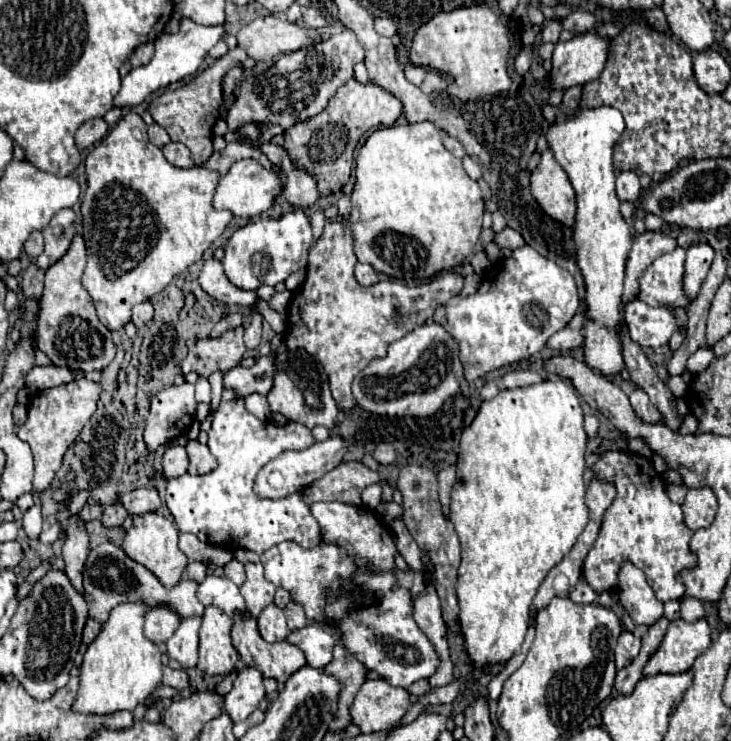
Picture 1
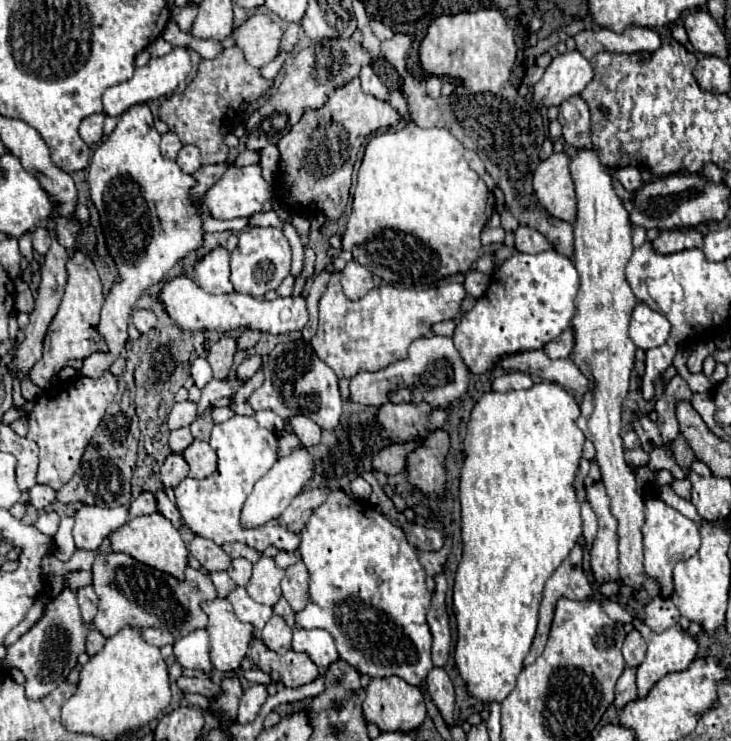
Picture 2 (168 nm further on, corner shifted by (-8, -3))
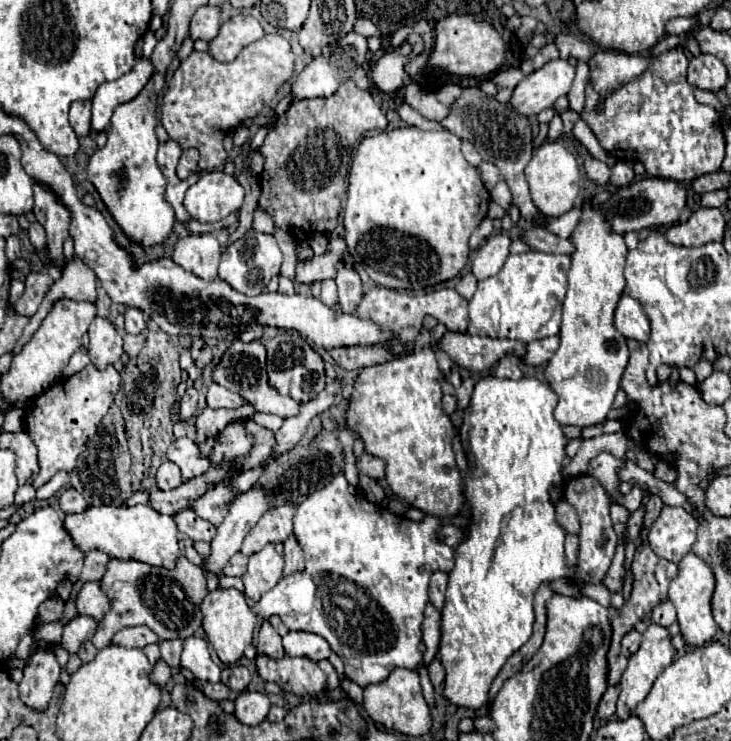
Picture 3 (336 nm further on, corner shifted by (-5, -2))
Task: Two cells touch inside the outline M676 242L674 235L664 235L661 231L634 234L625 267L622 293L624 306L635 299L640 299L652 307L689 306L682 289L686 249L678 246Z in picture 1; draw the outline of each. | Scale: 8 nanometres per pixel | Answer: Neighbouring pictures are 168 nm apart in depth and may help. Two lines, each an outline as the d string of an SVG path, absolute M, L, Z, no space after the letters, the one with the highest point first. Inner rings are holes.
M644 231L643 234L634 234L625 267L622 293L624 306L638 299L641 277L646 268L660 256L674 250L678 246L676 242L674 235L664 235L661 231Z
M677 246L654 260L642 274L638 299L652 307L688 307L682 289L685 256L686 249Z

